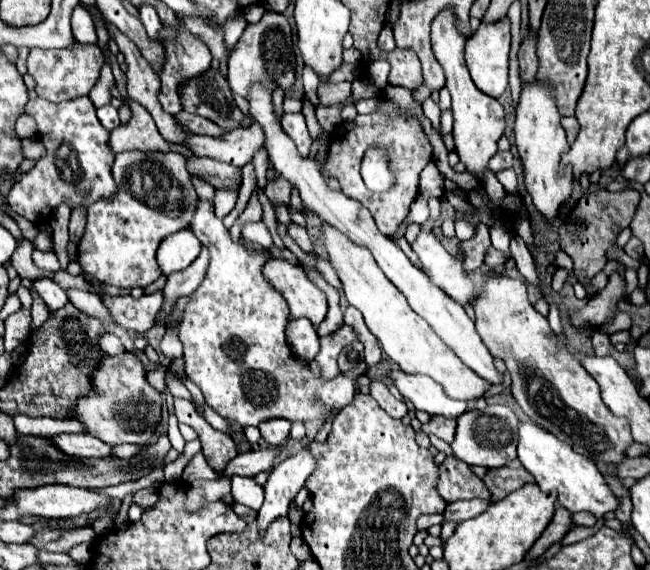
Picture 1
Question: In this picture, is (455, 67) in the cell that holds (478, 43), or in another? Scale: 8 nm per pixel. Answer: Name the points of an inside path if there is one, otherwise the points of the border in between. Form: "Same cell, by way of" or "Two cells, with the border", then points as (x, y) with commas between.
Two cells, with the border (468, 37), (465, 46), (465, 60), (470, 76), (478, 90), (488, 94), (491, 98), (498, 99)

